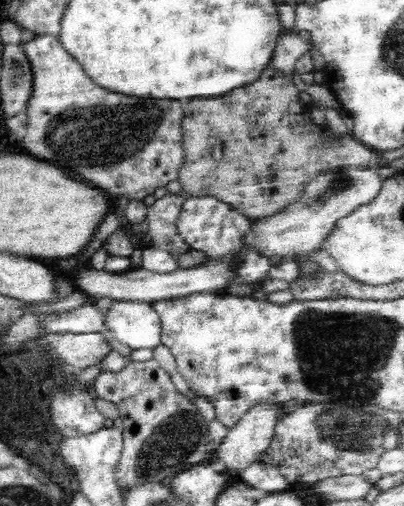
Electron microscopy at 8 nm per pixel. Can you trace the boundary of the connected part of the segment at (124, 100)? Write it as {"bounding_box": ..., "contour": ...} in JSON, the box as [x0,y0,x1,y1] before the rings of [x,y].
{"bounding_box":[22,35,184,200],"contour":[[[36,35],[22,46],[31,62],[33,75],[31,99],[26,111],[28,125],[23,138],[28,153],[38,159],[48,159],[64,169],[66,165],[72,167],[72,171],[104,189],[109,196],[130,196],[132,200],[143,200],[156,189],[180,177],[184,161],[184,109],[181,100],[134,97],[98,87],[84,73],[80,62],[64,49],[58,35]]]}

